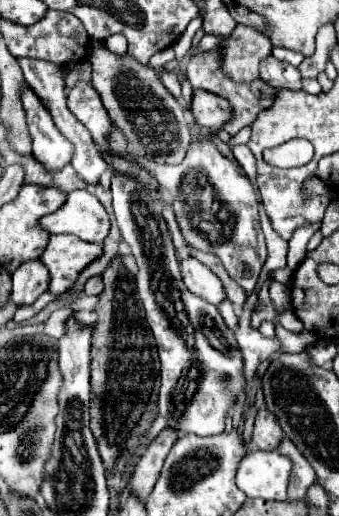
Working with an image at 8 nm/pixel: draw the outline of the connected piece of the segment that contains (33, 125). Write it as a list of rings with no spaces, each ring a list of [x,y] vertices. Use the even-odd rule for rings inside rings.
[[[24,90],[24,108],[34,140],[34,158],[50,172],[62,170],[74,156],[74,144],[58,132],[32,90]]]

